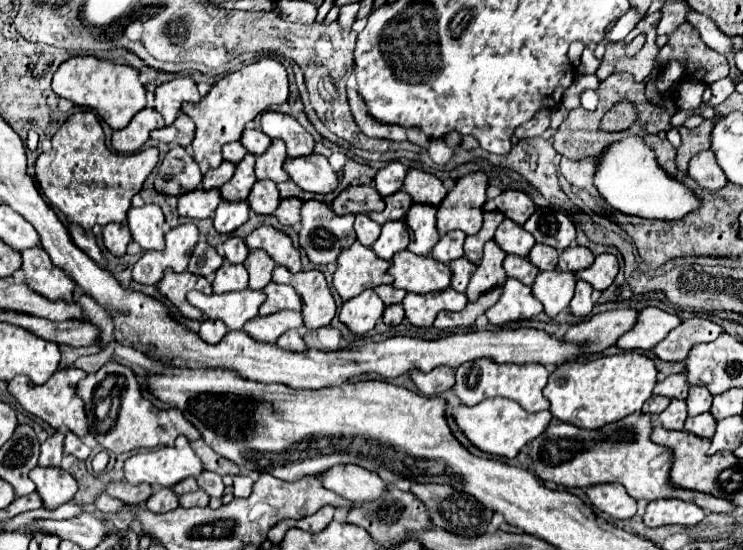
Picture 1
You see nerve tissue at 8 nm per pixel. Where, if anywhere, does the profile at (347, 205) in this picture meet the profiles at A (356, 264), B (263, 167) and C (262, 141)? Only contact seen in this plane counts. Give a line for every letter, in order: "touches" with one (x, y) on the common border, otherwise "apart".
A: apart
B: apart
C: apart

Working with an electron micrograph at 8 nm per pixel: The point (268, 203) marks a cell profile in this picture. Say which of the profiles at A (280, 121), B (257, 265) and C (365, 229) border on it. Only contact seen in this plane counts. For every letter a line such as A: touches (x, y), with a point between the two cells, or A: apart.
A: apart
B: apart
C: apart

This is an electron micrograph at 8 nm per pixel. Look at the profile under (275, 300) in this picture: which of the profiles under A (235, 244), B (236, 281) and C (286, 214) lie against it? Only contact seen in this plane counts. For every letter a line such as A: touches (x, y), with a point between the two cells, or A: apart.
A: apart
B: apart
C: apart

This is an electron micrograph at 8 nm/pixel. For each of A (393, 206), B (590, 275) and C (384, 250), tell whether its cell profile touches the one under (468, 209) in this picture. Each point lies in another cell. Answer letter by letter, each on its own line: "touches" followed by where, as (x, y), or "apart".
A: apart
B: apart
C: apart

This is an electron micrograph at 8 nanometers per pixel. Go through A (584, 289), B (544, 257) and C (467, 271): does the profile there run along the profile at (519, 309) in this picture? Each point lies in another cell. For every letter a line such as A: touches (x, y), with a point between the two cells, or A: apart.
A: apart
B: apart
C: apart

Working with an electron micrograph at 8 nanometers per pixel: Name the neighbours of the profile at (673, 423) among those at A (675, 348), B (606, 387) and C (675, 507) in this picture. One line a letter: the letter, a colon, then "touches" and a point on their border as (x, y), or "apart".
A: apart
B: apart
C: apart

